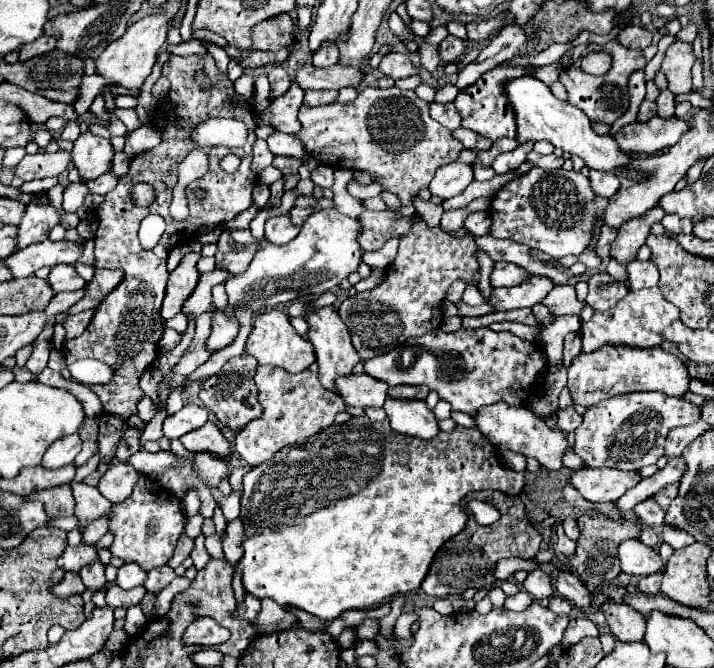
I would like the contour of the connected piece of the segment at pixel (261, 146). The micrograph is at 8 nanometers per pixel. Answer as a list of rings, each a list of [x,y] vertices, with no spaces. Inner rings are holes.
[[[257,139],[257,141],[253,143],[253,163],[251,163],[253,173],[255,173],[257,177],[261,177],[263,169],[269,167],[271,161],[273,161],[273,153],[269,151],[265,139]]]

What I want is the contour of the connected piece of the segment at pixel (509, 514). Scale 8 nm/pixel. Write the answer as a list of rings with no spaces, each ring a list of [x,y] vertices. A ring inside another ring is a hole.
[[[479,491],[473,495],[467,495],[467,499],[481,499],[491,505],[495,505],[501,511],[501,519],[493,525],[477,525],[473,517],[467,523],[467,529],[461,531],[453,541],[449,539],[439,553],[435,555],[431,569],[421,585],[421,589],[427,595],[433,597],[449,597],[449,595],[461,595],[467,589],[491,589],[497,583],[495,577],[495,565],[503,557],[519,557],[519,559],[533,559],[541,545],[541,533],[527,521],[525,505],[519,497],[505,495],[501,491]]]

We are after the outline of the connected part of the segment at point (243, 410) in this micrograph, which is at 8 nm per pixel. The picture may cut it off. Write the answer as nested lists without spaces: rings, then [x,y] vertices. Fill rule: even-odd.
[[[247,353],[233,357],[223,365],[221,373],[217,373],[205,381],[205,385],[199,393],[205,407],[209,411],[213,411],[215,417],[235,433],[241,431],[241,427],[245,427],[249,421],[253,421],[253,417],[261,415],[261,403],[257,399],[257,385],[253,381],[255,367],[257,367],[257,359]]]

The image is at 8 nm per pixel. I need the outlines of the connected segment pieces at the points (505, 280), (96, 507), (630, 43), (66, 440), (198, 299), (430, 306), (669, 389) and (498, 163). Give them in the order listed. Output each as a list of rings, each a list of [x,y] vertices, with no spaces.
[[[501,261],[501,263],[493,265],[489,281],[491,281],[491,287],[513,287],[513,285],[519,285],[521,281],[525,281],[527,277],[529,277],[529,273],[525,269]]]
[[[73,481],[71,487],[73,487],[73,497],[77,501],[75,513],[81,519],[81,531],[83,531],[87,523],[91,523],[97,517],[105,515],[109,511],[111,503],[99,493],[97,487],[89,487],[83,481],[81,483],[79,481]]]
[[[627,25],[619,33],[619,43],[629,49],[645,49],[653,41],[653,33],[639,25]]]
[[[77,433],[73,435],[65,435],[61,439],[57,439],[43,455],[43,461],[41,465],[45,469],[57,469],[57,467],[63,467],[67,463],[73,463],[75,455],[81,451],[81,439]]]
[[[223,269],[203,273],[193,295],[187,299],[187,303],[183,307],[183,315],[201,315],[205,311],[211,311],[211,287],[217,283],[225,283],[227,277],[229,277],[229,273]]]
[[[417,219],[411,231],[401,237],[399,253],[387,269],[385,279],[375,289],[357,293],[339,305],[339,317],[349,327],[359,357],[369,359],[389,353],[413,335],[439,329],[443,321],[441,301],[455,279],[463,279],[467,285],[479,285],[477,245],[473,237],[453,239],[439,227],[431,229],[423,219]]]
[[[605,345],[605,349],[595,349],[593,353],[581,351],[577,357],[573,357],[569,365],[569,391],[573,397],[573,403],[581,403],[585,407],[597,405],[597,401],[605,401],[615,395],[625,395],[633,391],[661,391],[671,397],[683,397],[683,393],[689,391],[689,375],[687,367],[671,353],[661,351],[659,347],[653,349],[621,349],[619,345]]]
[[[527,141],[525,145],[519,145],[515,151],[511,153],[501,153],[495,157],[493,161],[493,169],[495,173],[507,173],[507,171],[515,171],[521,167],[521,163],[527,161],[527,153],[533,149],[533,141]]]

